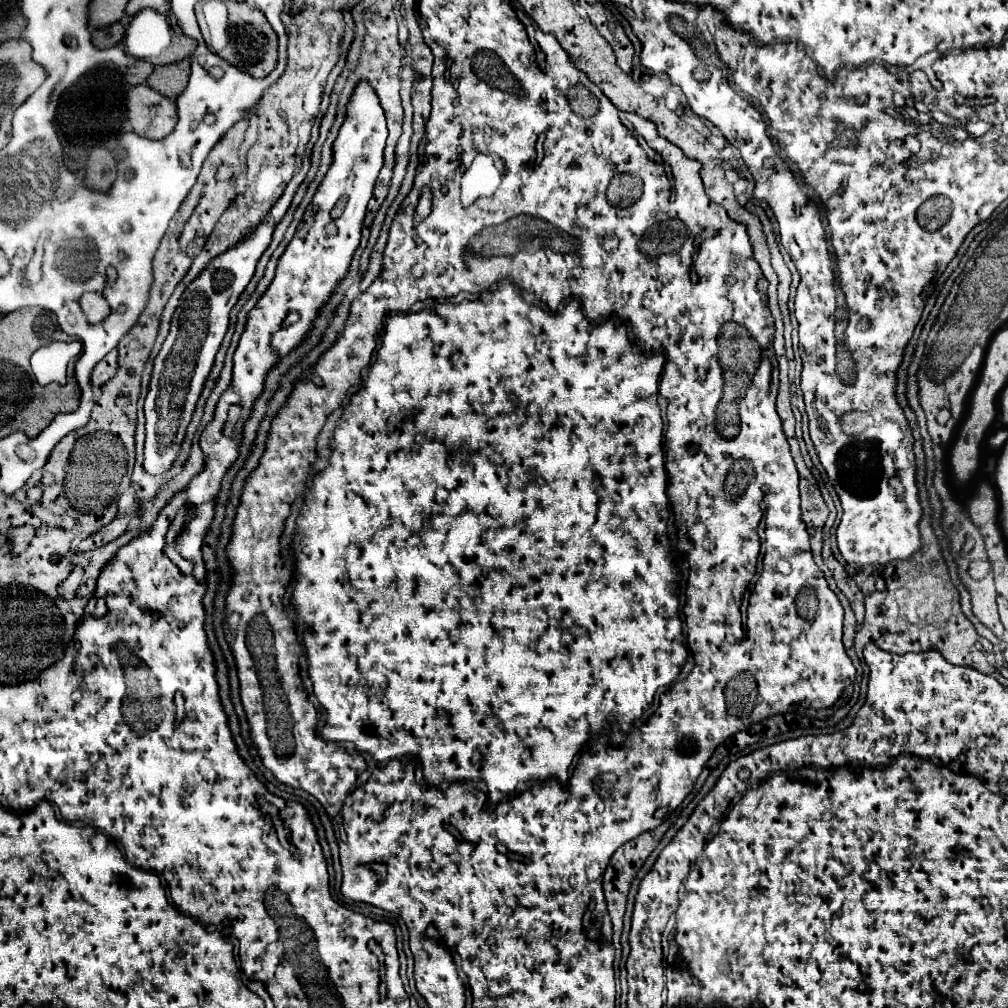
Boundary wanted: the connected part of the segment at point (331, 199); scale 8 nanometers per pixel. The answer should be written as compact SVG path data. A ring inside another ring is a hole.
M360 82L354 90L354 96L348 104L346 120L334 142L332 166L312 200L314 206L318 206L316 220L312 228L308 230L306 238L292 238L292 242L288 244L288 248L278 260L278 268L276 268L276 276L272 284L268 286L264 296L258 300L258 304L250 310L246 330L234 354L232 386L220 396L214 420L202 432L200 446L206 456L206 464L204 464L204 470L198 476L194 476L192 484L204 484L202 500L198 504L204 504L206 508L206 502L210 502L212 498L212 512L216 506L216 498L220 494L220 482L224 474L230 470L230 466L236 462L238 446L240 446L240 440L230 440L224 436L224 424L228 420L228 410L230 406L244 406L246 400L256 400L264 392L268 372L286 354L290 354L302 344L302 340L312 330L312 322L316 320L320 308L332 298L338 284L348 274L352 256L356 248L360 246L366 204L372 196L376 176L384 164L382 152L384 152L386 136L388 136L388 130L386 130L386 120L384 120L384 110L380 106L380 100L368 82ZM342 196L348 202L346 202L342 216L334 220L330 216L330 210ZM328 222L334 222L338 226L336 236L328 236L324 232L324 226ZM290 312L296 312L298 316L288 318Z

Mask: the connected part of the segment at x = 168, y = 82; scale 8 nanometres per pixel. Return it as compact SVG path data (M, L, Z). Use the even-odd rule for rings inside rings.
M184 58L182 62L166 64L166 66L156 66L152 76L148 78L148 86L158 90L164 96L170 96L176 100L180 92L186 88L190 76L190 60Z

